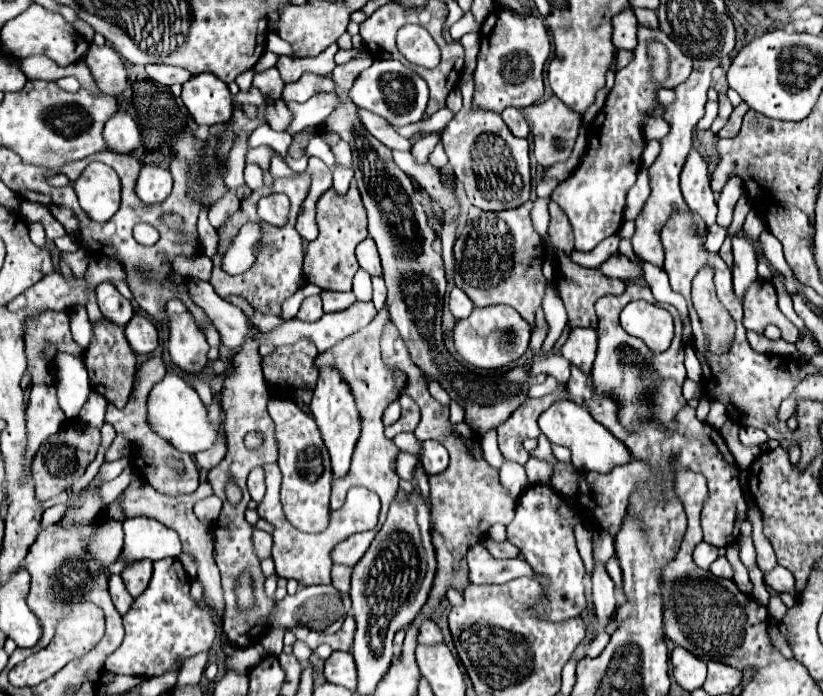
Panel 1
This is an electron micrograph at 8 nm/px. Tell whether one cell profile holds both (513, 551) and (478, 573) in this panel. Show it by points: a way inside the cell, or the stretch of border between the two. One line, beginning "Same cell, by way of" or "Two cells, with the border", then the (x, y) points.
Two cells, with the border (482, 543), (483, 546), (485, 546), (485, 548), (489, 549), (491, 556), (494, 556), (495, 558), (513, 559), (521, 556)

